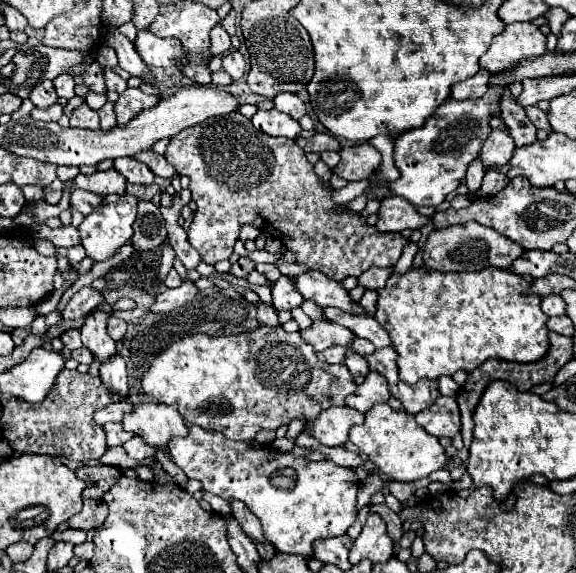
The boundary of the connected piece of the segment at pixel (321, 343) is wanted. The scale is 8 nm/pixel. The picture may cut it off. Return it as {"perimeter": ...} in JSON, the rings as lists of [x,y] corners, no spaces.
{"perimeter":[[[304,301],[302,309],[312,319],[312,327],[302,331],[302,337],[304,337],[304,341],[310,341],[314,351],[324,351],[324,349],[334,347],[334,345],[348,347],[356,339],[356,335],[350,329],[336,325],[336,323],[330,323],[324,317],[320,317],[320,307],[316,307],[312,301]]]}

